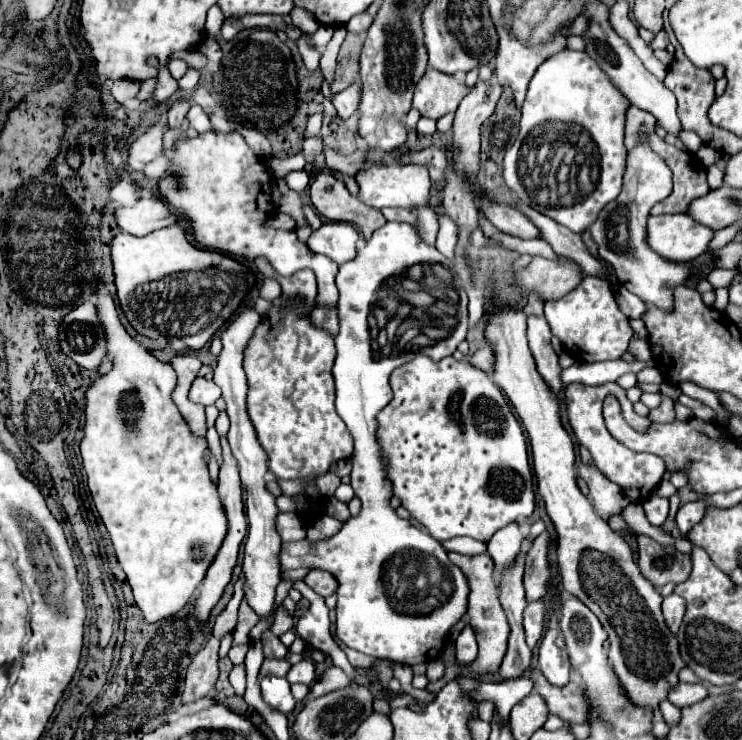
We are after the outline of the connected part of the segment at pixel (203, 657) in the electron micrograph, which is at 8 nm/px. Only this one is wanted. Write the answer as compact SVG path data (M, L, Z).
M210 638L206 646L192 658L186 674L186 690L182 694L184 702L194 702L214 688L218 678L218 638Z

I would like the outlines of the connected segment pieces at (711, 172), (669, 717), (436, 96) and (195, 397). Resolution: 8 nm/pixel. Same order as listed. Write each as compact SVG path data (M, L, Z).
M712 164L712 166L708 168L708 184L710 184L712 190L722 186L722 168L720 168L718 164Z
M662 700L662 704L660 704L660 712L662 712L662 716L664 716L664 720L668 722L668 724L674 724L680 716L680 712L678 712L678 708L674 706L674 704L670 704L668 700Z
M428 68L422 80L416 84L412 108L416 108L424 118L438 120L448 112L456 112L466 94L468 88L460 80Z
M202 376L194 380L192 388L190 388L190 400L194 404L202 404L202 406L210 406L220 398L220 388L212 382L212 380L204 380Z

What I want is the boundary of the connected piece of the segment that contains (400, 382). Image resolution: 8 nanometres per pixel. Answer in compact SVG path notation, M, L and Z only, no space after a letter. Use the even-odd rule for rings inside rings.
M416 356L392 372L390 388L394 396L376 416L378 444L388 460L386 480L392 486L392 496L400 498L410 516L436 540L444 542L456 536L470 536L488 542L506 524L524 522L532 516L536 500L526 438L508 400L486 372L452 356L438 362L432 362L428 356Z

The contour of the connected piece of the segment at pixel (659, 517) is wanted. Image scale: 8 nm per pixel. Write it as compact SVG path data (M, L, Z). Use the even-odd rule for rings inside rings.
M652 494L650 500L646 500L642 506L644 506L646 518L654 526L660 526L666 520L666 516L668 516L668 500L666 498L660 498L656 494Z

